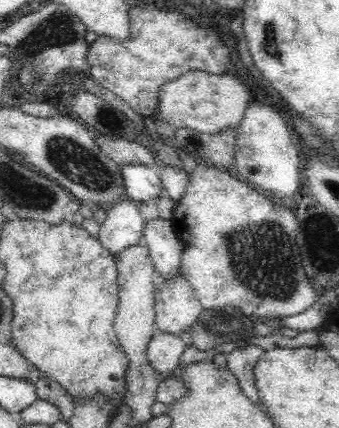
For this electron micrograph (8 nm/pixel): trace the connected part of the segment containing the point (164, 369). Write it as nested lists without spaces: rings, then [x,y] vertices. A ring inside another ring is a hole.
[[[157,331],[150,339],[146,352],[152,368],[168,377],[176,375],[180,369],[179,358],[184,348],[186,343],[180,336]]]

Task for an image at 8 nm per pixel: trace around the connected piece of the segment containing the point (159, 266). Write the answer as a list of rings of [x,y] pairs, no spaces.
[[[157,217],[145,221],[142,243],[146,244],[158,279],[169,281],[181,273],[182,243],[173,231],[172,221]]]

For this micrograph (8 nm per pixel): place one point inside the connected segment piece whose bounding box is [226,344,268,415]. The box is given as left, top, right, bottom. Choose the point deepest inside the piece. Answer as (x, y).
(241, 361)

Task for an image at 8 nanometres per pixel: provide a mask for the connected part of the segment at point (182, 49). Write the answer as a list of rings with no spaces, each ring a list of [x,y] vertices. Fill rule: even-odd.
[[[131,2],[127,17],[129,18],[130,31],[127,39],[118,41],[116,38],[98,35],[96,40],[89,44],[87,51],[88,76],[97,84],[114,93],[120,100],[128,102],[138,115],[148,118],[150,121],[150,116],[154,115],[158,109],[158,96],[161,87],[184,74],[193,71],[216,75],[226,74],[231,53],[214,28],[200,26],[192,19],[192,16],[186,16],[182,12],[158,9],[153,2]]]

